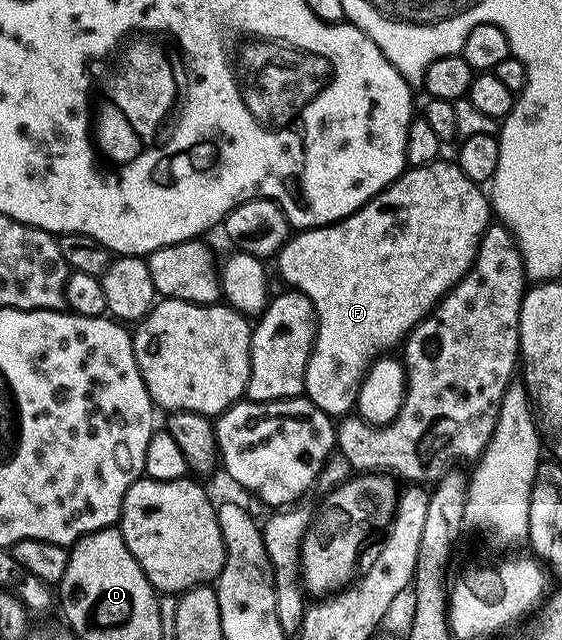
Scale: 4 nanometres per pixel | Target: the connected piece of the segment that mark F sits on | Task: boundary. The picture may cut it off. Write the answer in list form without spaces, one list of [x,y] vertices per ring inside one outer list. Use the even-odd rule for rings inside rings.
[[[439,158],[432,164],[416,168],[407,167],[406,171],[397,180],[393,180],[383,192],[373,196],[363,208],[357,208],[354,213],[344,217],[343,220],[337,220],[335,224],[325,224],[322,228],[308,228],[291,235],[276,257],[278,272],[290,283],[287,285],[293,291],[302,292],[309,298],[318,319],[314,348],[310,351],[306,367],[305,399],[310,400],[317,408],[324,410],[332,418],[342,418],[353,413],[358,403],[358,389],[362,387],[362,379],[365,378],[371,364],[383,354],[389,353],[386,352],[389,348],[396,347],[397,349],[409,333],[433,311],[438,305],[438,301],[451,288],[456,287],[461,282],[466,271],[474,265],[474,259],[480,246],[480,238],[486,233],[491,223],[492,209],[487,193],[479,185],[472,183],[458,168],[457,163],[450,161],[449,164],[445,158]]]

